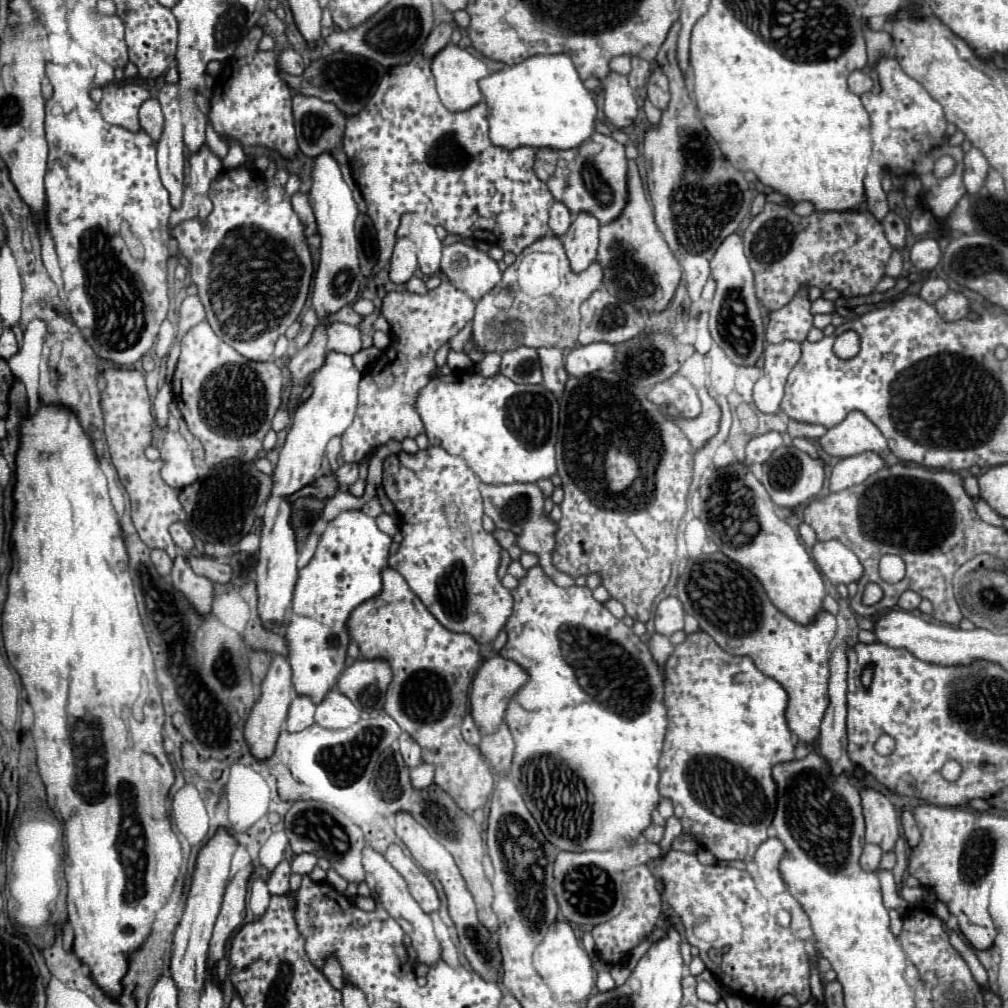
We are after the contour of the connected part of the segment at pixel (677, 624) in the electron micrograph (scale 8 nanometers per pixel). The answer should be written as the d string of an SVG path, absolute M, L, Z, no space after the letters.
M664 598L656 608L656 632L672 636L684 628L684 610L678 598Z

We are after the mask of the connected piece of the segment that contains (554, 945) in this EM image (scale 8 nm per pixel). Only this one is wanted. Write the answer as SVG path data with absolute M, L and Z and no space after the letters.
M554 922L542 944L534 950L534 968L558 1002L584 1002L594 990L594 966L568 922Z

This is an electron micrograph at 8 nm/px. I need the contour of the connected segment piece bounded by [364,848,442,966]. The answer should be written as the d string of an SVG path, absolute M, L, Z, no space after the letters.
M372 848L364 850L364 872L366 872L366 882L368 882L370 890L380 896L380 902L386 908L386 912L402 926L402 930L410 932L412 946L414 946L414 950L418 954L418 962L428 964L428 966L436 964L440 960L440 956L442 956L442 946L440 946L440 942L438 942L438 938L434 934L430 916L424 914L424 910L418 906L418 902L410 896L404 878L386 862L386 858L382 854L374 852Z

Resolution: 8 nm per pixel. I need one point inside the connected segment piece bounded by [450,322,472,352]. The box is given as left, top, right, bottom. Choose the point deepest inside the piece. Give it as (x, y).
(461, 340)

